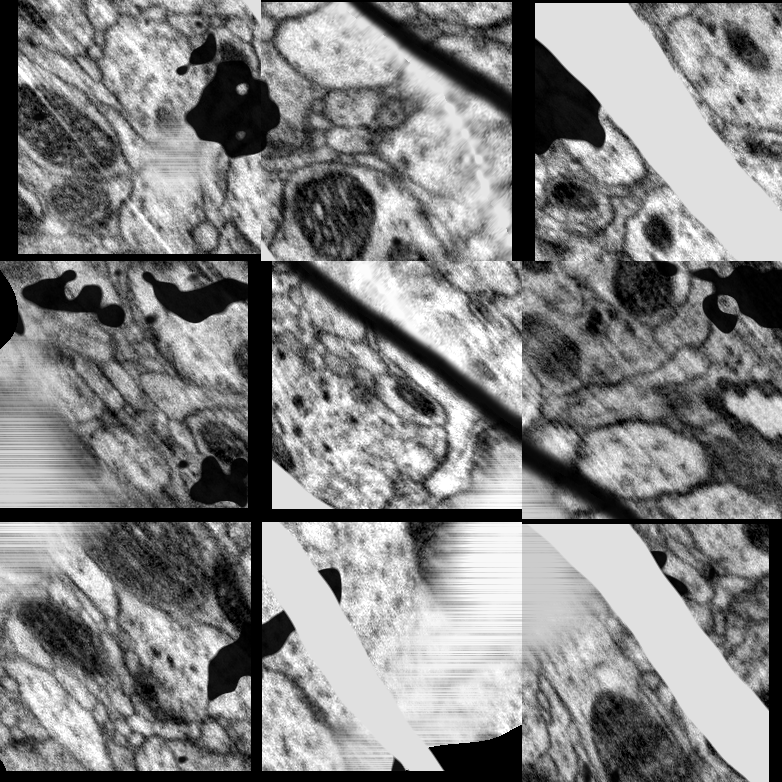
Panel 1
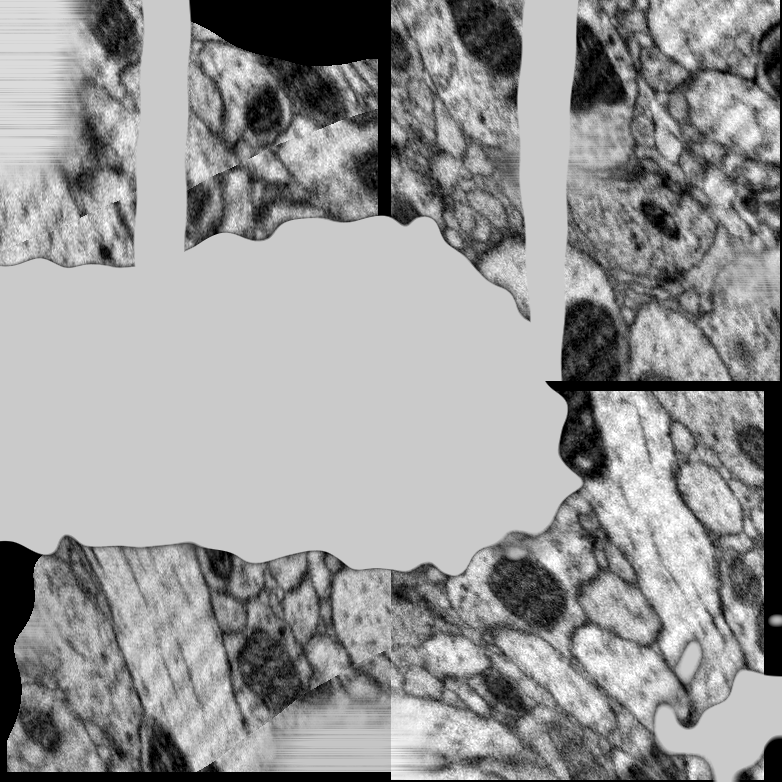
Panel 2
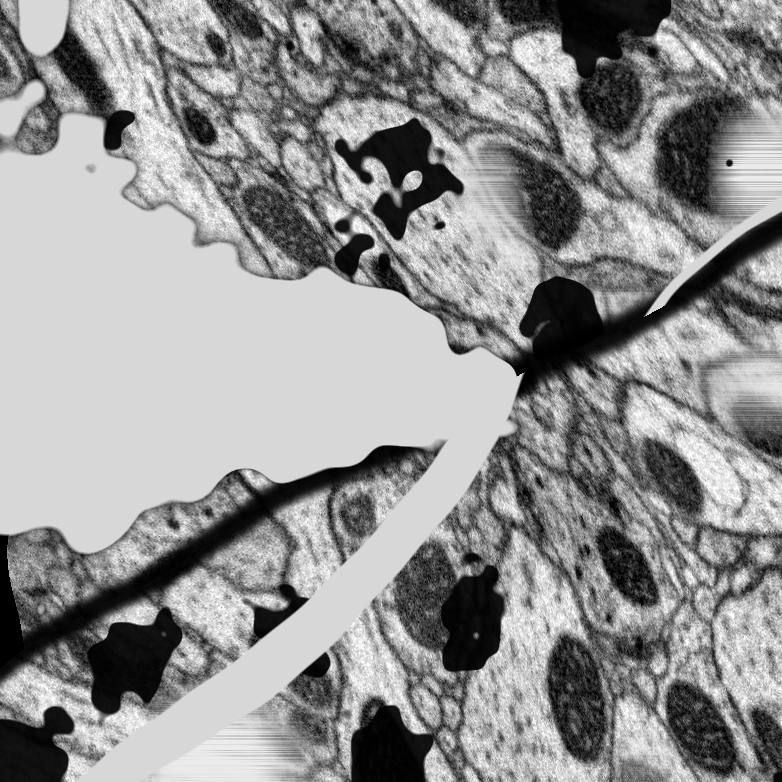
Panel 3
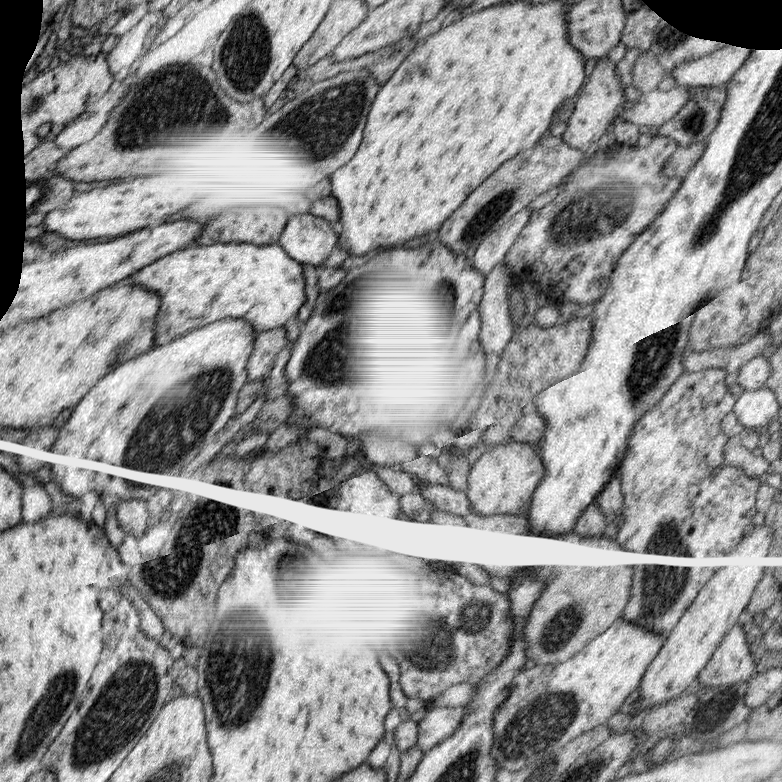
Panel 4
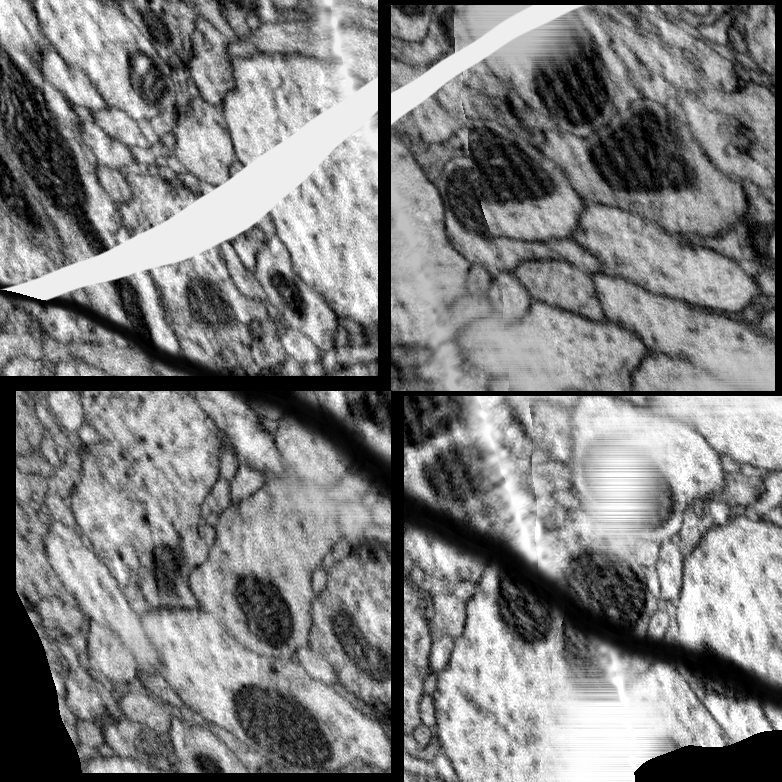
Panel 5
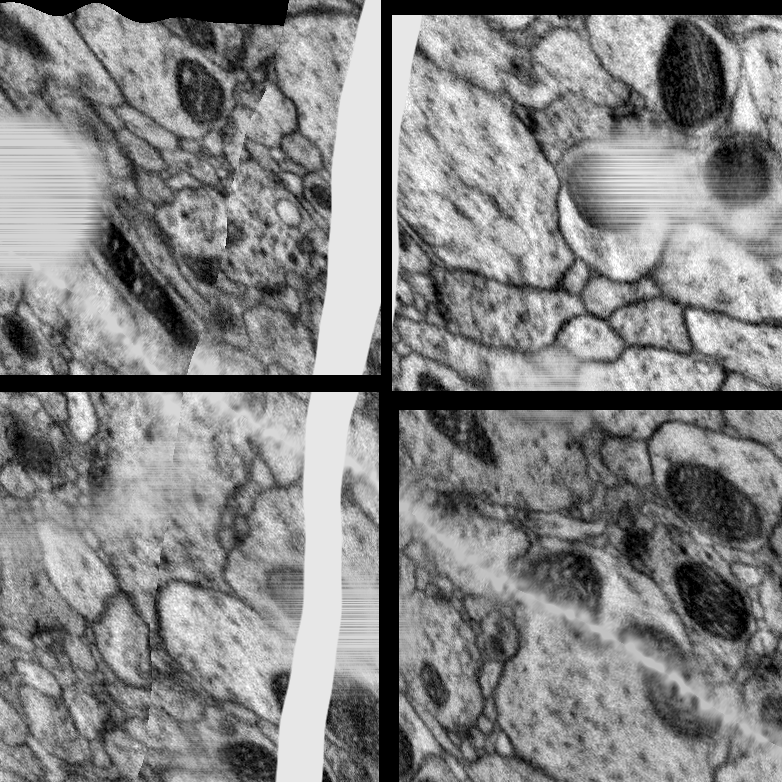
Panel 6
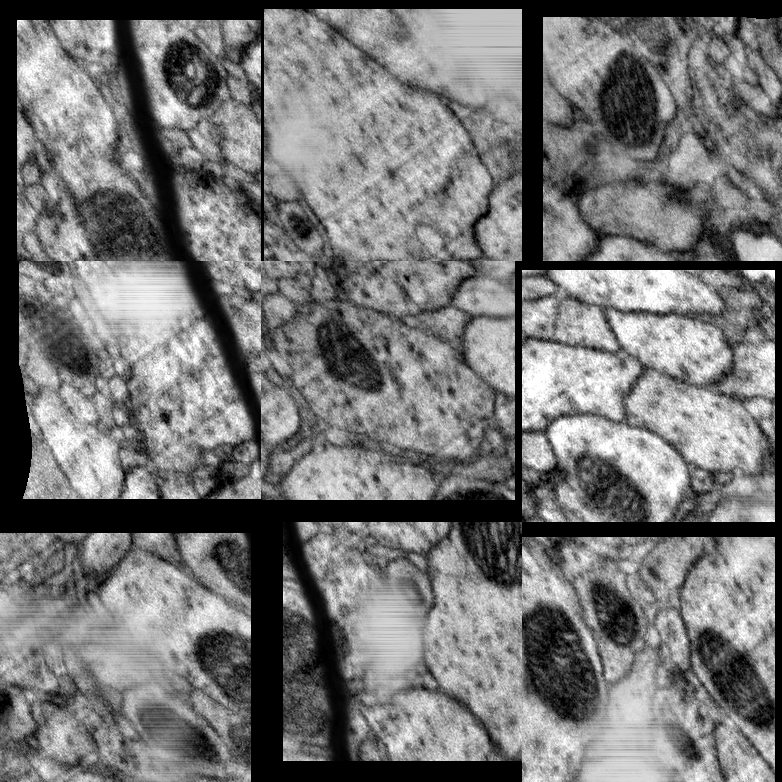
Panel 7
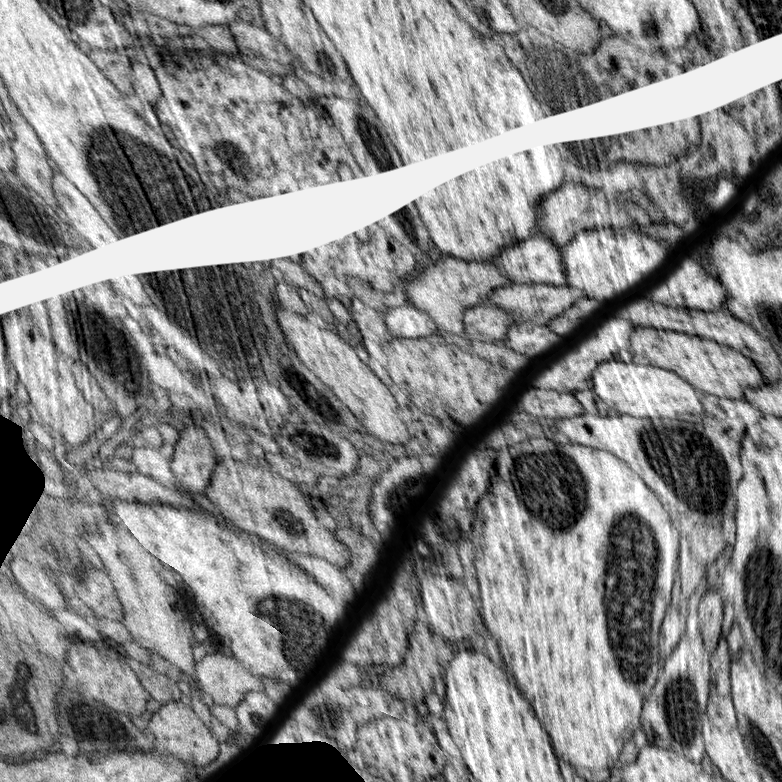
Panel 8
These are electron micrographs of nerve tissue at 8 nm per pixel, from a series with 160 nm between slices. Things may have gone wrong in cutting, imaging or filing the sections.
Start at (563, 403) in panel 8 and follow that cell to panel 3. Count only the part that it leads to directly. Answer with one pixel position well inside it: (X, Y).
(594, 388)

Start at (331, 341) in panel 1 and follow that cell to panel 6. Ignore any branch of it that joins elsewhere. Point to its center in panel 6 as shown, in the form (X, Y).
(300, 149)

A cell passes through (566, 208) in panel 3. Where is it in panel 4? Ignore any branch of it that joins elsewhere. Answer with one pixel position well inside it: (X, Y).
(307, 139)

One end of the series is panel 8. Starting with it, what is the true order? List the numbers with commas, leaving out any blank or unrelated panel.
8, 1, 7, 6, 5, 4, 3, 2

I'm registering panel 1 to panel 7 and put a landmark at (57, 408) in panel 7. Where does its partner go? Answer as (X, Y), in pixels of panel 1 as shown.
(49, 703)

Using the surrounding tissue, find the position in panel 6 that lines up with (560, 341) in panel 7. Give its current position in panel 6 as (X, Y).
(641, 356)

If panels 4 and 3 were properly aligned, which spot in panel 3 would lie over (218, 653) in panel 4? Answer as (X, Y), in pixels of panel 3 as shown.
(608, 680)

